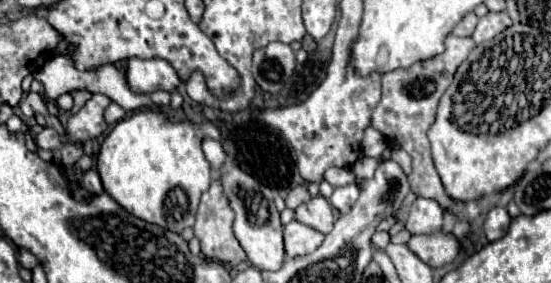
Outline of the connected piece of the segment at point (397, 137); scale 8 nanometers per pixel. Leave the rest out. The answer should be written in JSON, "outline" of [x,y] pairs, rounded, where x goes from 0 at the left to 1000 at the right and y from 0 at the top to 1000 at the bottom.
{"outline":[[[815,124],[808,138],[808,180],[800,194],[789,194],[771,216],[757,216],[739,244],[717,244],[717,251],[695,258],[695,279],[691,279],[695,336],[691,336],[691,357],[681,378],[677,413],[673,413],[673,442],[699,477],[706,512],[728,519],[750,555],[750,611],[739,625],[746,675],[760,696],[793,710],[804,731],[804,746],[822,739],[822,724],[829,724],[829,710],[822,710],[808,682],[804,647],[789,604],[789,583],[782,562],[782,519],[779,519],[779,491],[775,491],[775,456],[789,428],[793,364],[797,364],[800,336],[808,329],[811,300],[819,300],[826,244],[848,208],[848,187],[858,166],[862,166],[862,152],[855,145],[855,131]]]}

